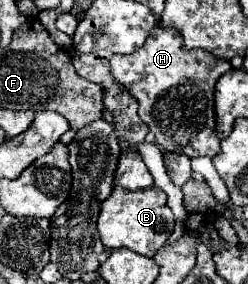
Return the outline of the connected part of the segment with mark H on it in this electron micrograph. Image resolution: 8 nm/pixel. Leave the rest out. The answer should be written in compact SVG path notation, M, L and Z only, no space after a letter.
M156 27L142 49L130 57L114 55L110 67L114 79L138 101L138 115L156 135L158 147L170 153L180 151L188 157L218 155L220 141L214 133L214 85L220 75L232 69L228 61L202 49L184 51L182 37L176 29Z

